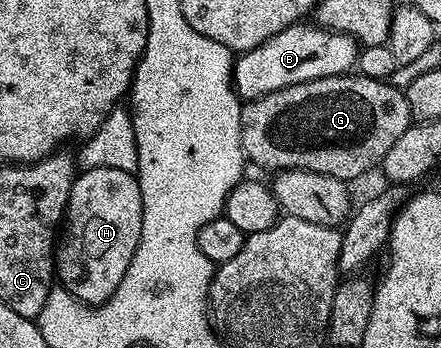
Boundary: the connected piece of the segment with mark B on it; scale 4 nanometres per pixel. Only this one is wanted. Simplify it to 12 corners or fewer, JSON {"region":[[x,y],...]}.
{"region":[[296,24],[234,59],[241,99],[345,74],[355,39]]}

